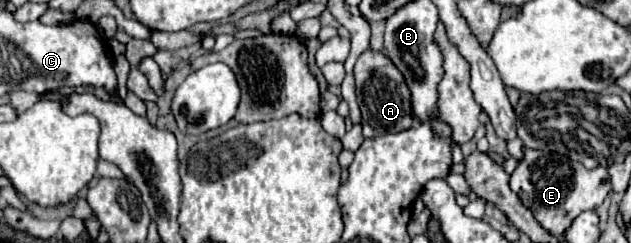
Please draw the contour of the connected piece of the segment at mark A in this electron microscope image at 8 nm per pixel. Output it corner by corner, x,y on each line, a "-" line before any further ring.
365,50
359,56
353,72
355,72
357,102
359,102
365,124
369,124
377,134
397,134
413,126
415,116
411,112
409,86
389,56
385,56
383,52

